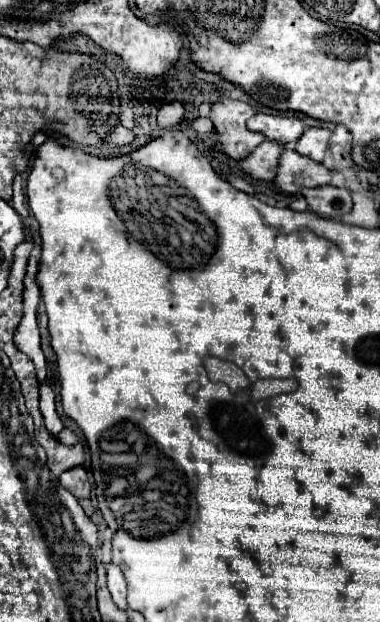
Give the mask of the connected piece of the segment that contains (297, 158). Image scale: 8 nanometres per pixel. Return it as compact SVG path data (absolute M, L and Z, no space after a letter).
M284 150L280 156L276 186L286 194L296 194L300 188L316 188L330 184L332 170L328 170L320 162L312 162L310 158L304 158L302 154L296 154L296 150Z

